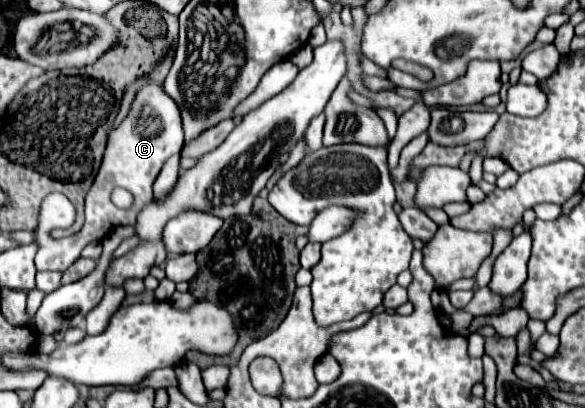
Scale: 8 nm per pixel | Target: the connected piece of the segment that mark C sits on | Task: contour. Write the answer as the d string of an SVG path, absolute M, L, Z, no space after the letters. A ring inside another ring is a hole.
M142 85L138 89L138 95L136 95L130 115L114 131L110 131L108 147L106 147L106 153L102 159L102 169L98 171L98 177L94 179L94 185L90 187L90 193L86 195L84 227L78 233L64 237L64 239L52 239L50 231L38 229L40 249L36 255L36 263L40 261L42 269L66 271L80 257L80 251L88 243L102 241L106 237L106 233L114 227L134 225L138 213L152 201L152 185L154 185L160 169L172 155L180 153L182 143L184 143L182 121L180 121L180 113L178 113L178 107L174 105L174 101L170 101L170 97L166 97L166 93L162 93L162 87ZM114 187L124 187L124 189L132 191L132 195L134 195L132 209L122 211L110 201L110 193Z

